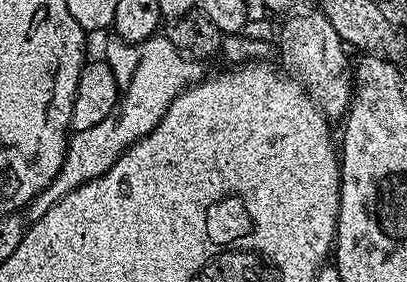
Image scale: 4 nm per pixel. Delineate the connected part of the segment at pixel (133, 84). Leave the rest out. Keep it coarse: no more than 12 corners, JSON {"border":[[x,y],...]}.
{"border":[[163,34],[112,38],[120,91],[98,126],[69,139],[62,170],[22,216],[38,222],[106,174],[202,79]]}

